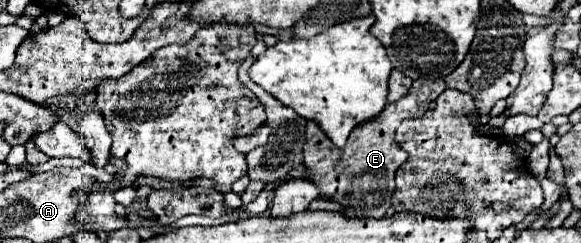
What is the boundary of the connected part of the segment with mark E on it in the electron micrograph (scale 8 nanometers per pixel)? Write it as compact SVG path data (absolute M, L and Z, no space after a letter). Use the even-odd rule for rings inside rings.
M414 82L404 98L388 104L382 114L378 114L378 118L354 128L342 150L334 148L332 142L322 134L322 130L318 130L314 122L310 122L310 160L304 160L304 166L308 168L306 180L318 186L320 198L338 202L344 208L340 214L344 214L346 218L382 218L392 206L388 194L394 192L394 174L398 166L406 162L406 152L394 142L394 132L402 120L422 118L430 110L430 102L440 96L416 94L418 84L420 82ZM350 180L354 180L356 184L348 184ZM374 192L382 192L386 196L366 196Z

